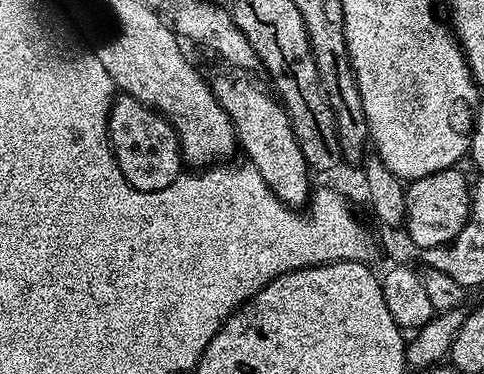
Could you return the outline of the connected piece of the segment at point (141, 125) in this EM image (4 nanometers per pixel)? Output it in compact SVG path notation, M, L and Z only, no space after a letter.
M121 95L114 100L109 112L109 142L115 159L119 163L119 171L123 171L127 183L131 183L131 187L139 191L144 193L159 191L163 187L174 184L183 172L181 144L177 138L177 132L173 129L173 124L166 117L161 116L156 109L148 109L134 97Z

